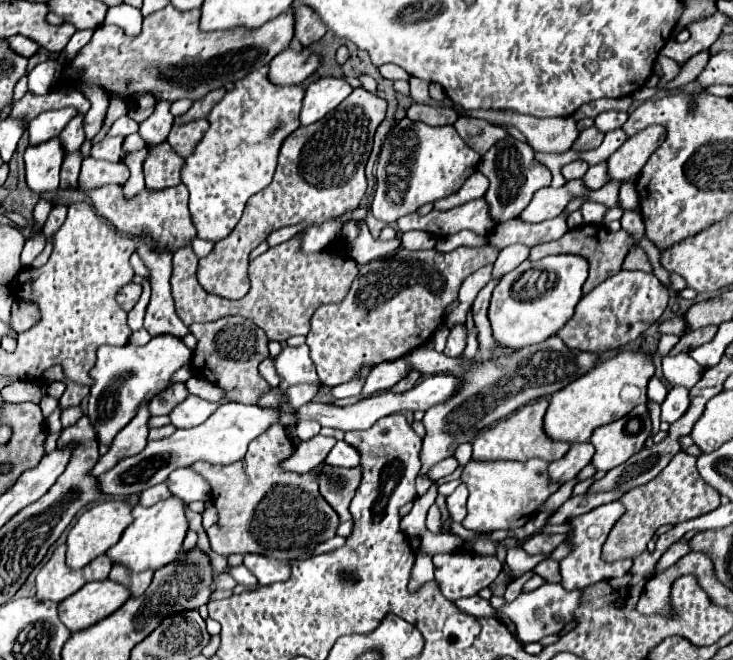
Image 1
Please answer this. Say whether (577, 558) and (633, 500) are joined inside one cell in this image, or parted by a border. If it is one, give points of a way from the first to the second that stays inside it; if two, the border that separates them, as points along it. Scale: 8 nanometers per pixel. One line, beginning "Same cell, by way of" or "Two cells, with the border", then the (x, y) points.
Two cells, with the border (620, 500), (620, 503), (625, 507), (625, 513), (612, 527), (604, 543), (601, 558), (606, 563), (612, 564), (625, 559), (633, 560)

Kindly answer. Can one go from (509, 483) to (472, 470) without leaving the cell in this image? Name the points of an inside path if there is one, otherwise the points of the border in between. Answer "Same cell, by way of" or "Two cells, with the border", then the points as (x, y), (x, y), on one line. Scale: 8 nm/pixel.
Same cell, by way of (491, 478)

